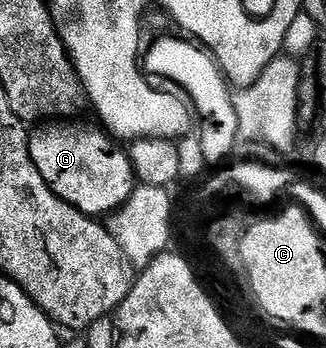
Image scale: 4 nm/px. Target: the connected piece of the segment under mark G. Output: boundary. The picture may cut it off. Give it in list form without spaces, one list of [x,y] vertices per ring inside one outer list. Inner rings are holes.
[[[47,121],[30,132],[27,144],[33,165],[69,205],[92,217],[116,212],[135,191],[137,180],[130,154],[102,126],[83,121]]]

